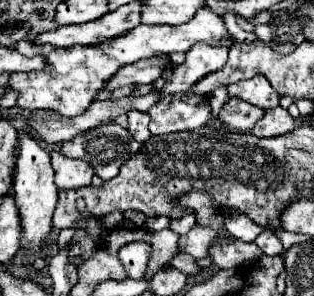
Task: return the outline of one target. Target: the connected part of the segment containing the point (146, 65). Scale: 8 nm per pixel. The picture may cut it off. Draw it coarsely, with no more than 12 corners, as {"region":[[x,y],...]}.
{"region":[[158,57],[122,67],[106,91],[124,85],[154,83],[172,61]]}

